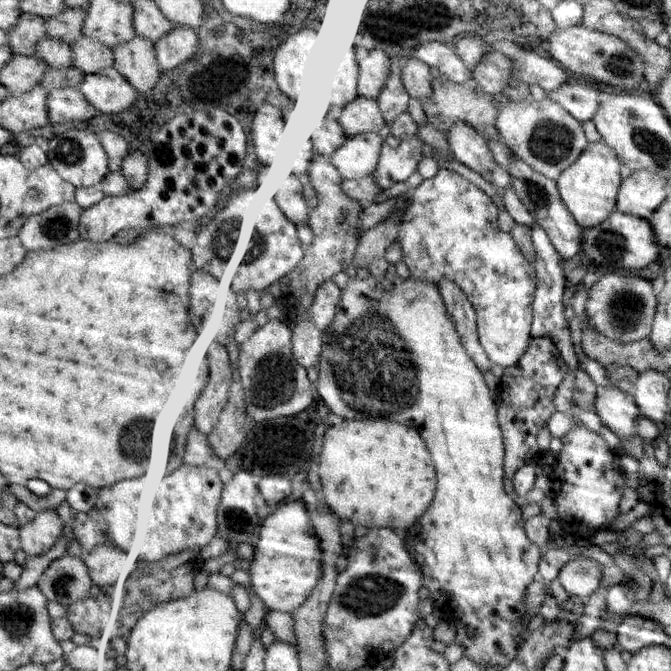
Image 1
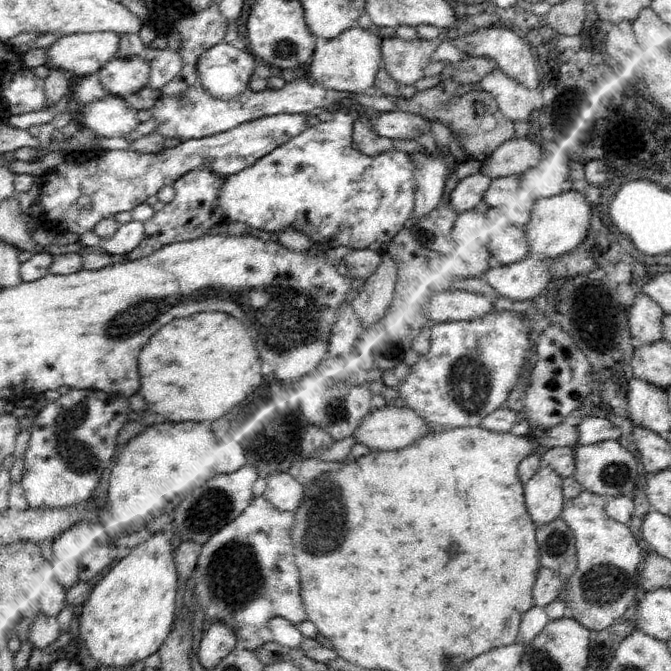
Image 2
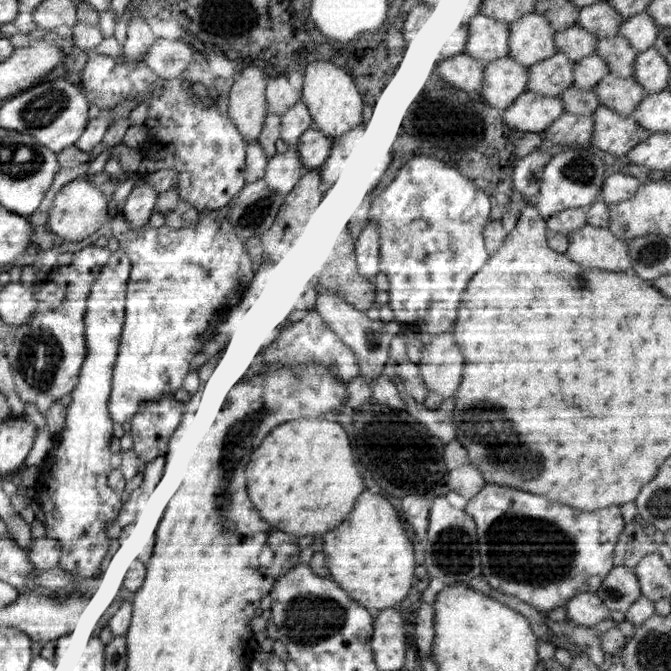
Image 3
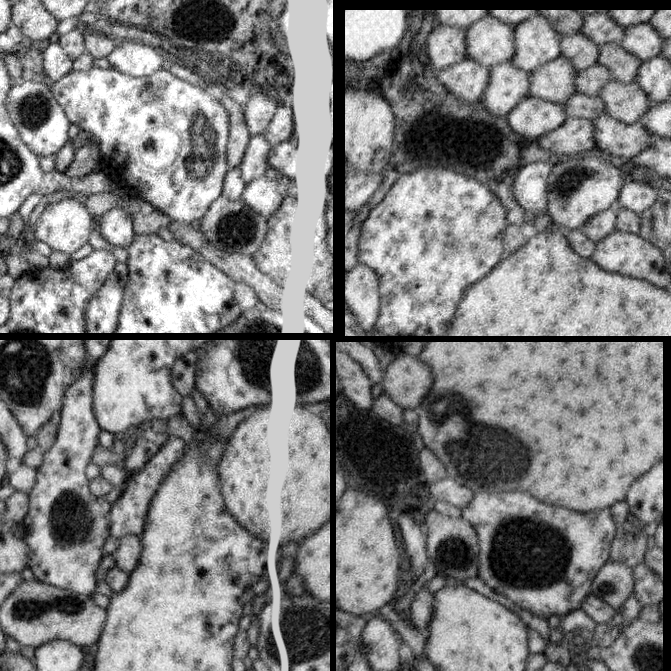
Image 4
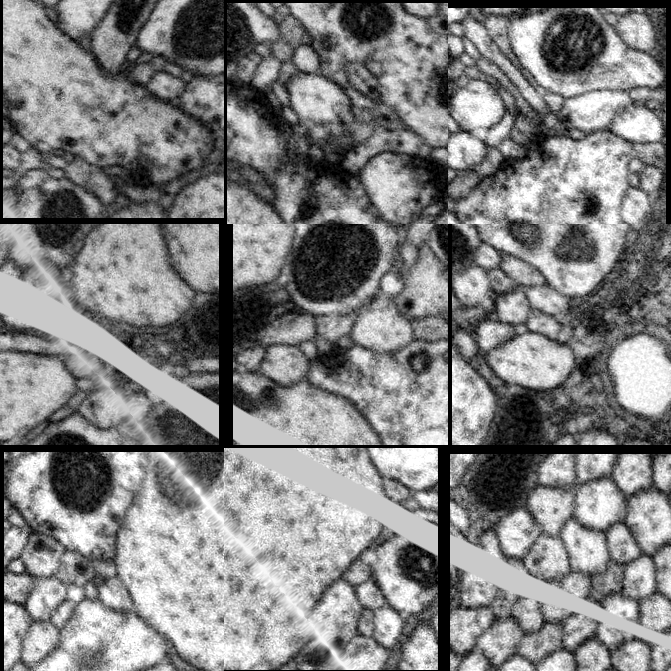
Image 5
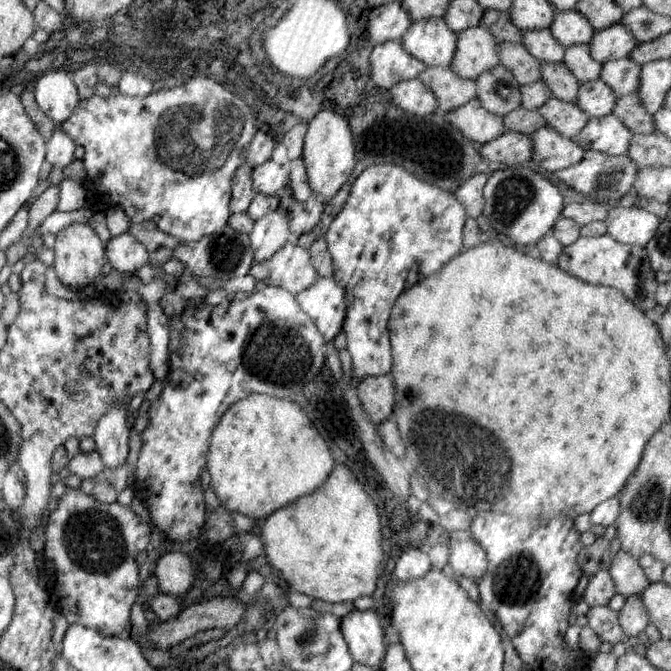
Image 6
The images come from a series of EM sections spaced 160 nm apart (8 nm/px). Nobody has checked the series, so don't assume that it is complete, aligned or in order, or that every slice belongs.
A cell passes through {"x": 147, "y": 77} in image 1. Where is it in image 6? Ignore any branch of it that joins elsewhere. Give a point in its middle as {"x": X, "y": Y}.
{"x": 452, "y": 92}

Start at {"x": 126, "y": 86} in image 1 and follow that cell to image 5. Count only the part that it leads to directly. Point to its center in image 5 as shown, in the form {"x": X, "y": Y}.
{"x": 516, "y": 531}

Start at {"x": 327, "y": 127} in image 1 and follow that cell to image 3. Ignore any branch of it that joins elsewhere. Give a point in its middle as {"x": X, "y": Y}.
{"x": 314, "y": 149}

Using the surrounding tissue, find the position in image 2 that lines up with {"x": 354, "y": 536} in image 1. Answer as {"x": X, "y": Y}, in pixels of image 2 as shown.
{"x": 153, "y": 418}

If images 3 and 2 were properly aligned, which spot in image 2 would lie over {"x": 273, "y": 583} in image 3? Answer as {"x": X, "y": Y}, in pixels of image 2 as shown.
{"x": 82, "y": 390}

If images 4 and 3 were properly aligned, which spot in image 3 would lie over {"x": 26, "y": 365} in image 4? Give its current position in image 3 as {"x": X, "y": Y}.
{"x": 35, "y": 361}

